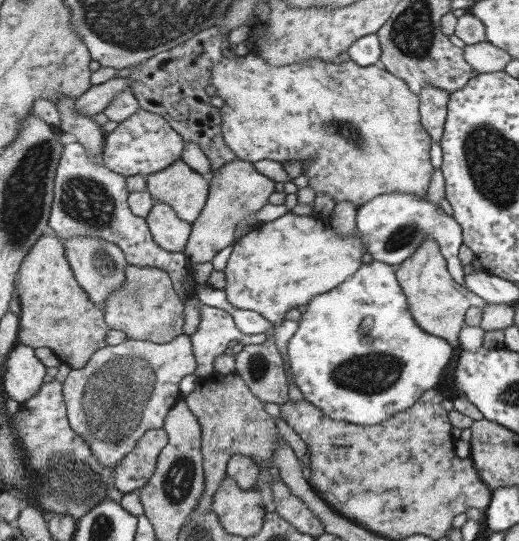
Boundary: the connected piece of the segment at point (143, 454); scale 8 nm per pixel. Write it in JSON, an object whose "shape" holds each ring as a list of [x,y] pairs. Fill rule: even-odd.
{"shape":[[[162,428],[144,433],[134,448],[113,466],[114,488],[123,494],[141,489],[152,476],[158,453],[166,443],[167,435]]]}

